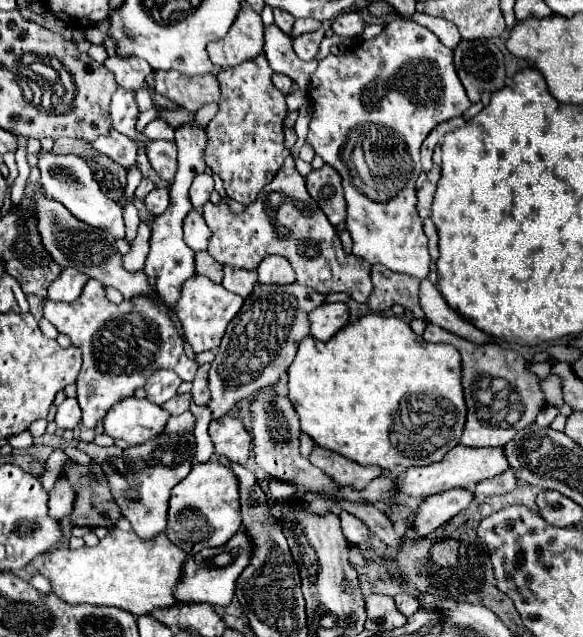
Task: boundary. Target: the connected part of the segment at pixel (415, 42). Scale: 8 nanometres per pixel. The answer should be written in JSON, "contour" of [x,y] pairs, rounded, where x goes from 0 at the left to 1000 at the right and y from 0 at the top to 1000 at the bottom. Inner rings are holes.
{"contour":[[[678,28],[660,38],[650,57],[595,75],[588,85],[554,91],[533,119],[527,144],[537,179],[523,223],[588,279],[588,308],[595,317],[592,358],[605,374],[605,399],[633,414],[657,414],[674,427],[691,427],[719,440],[732,436],[739,405],[732,396],[732,370],[726,367],[726,352],[712,327],[712,283],[722,273],[719,232],[750,195],[794,182],[808,166],[777,104],[777,78],[729,41]]]}

